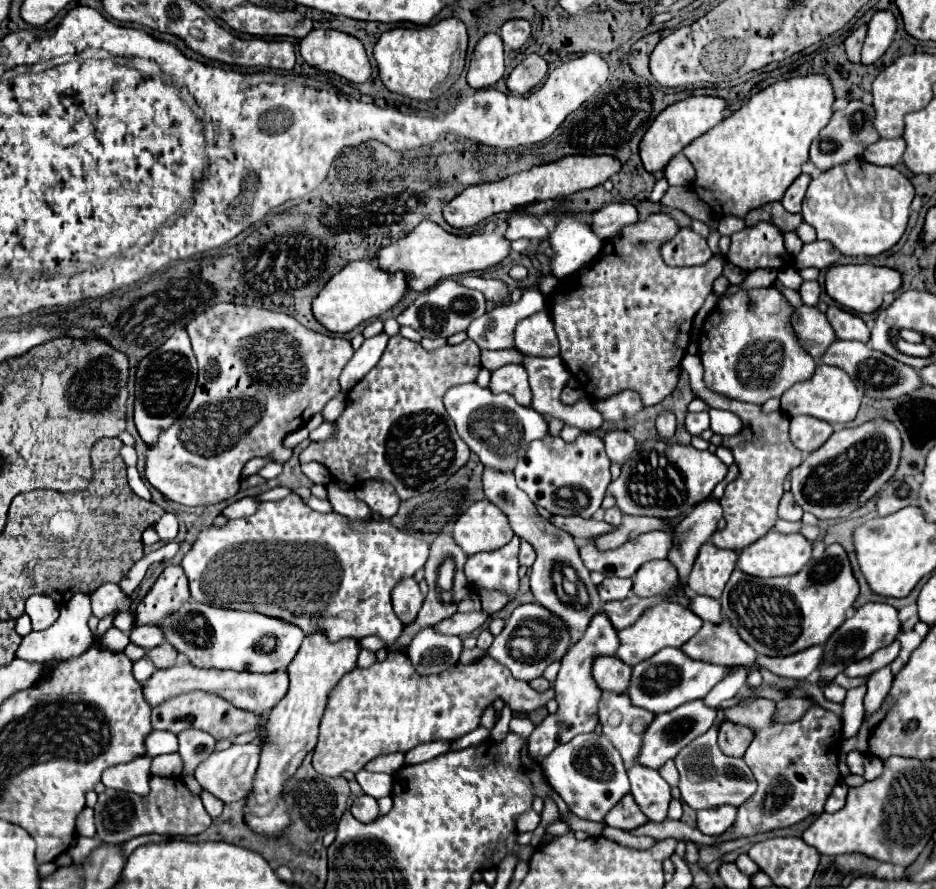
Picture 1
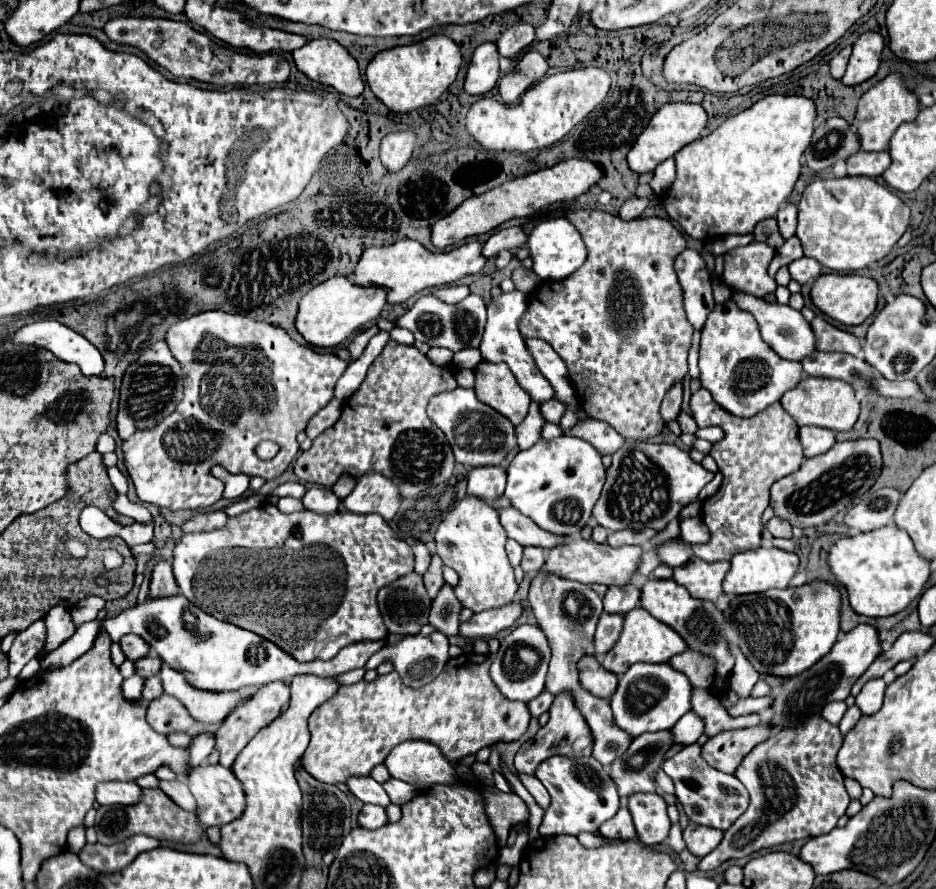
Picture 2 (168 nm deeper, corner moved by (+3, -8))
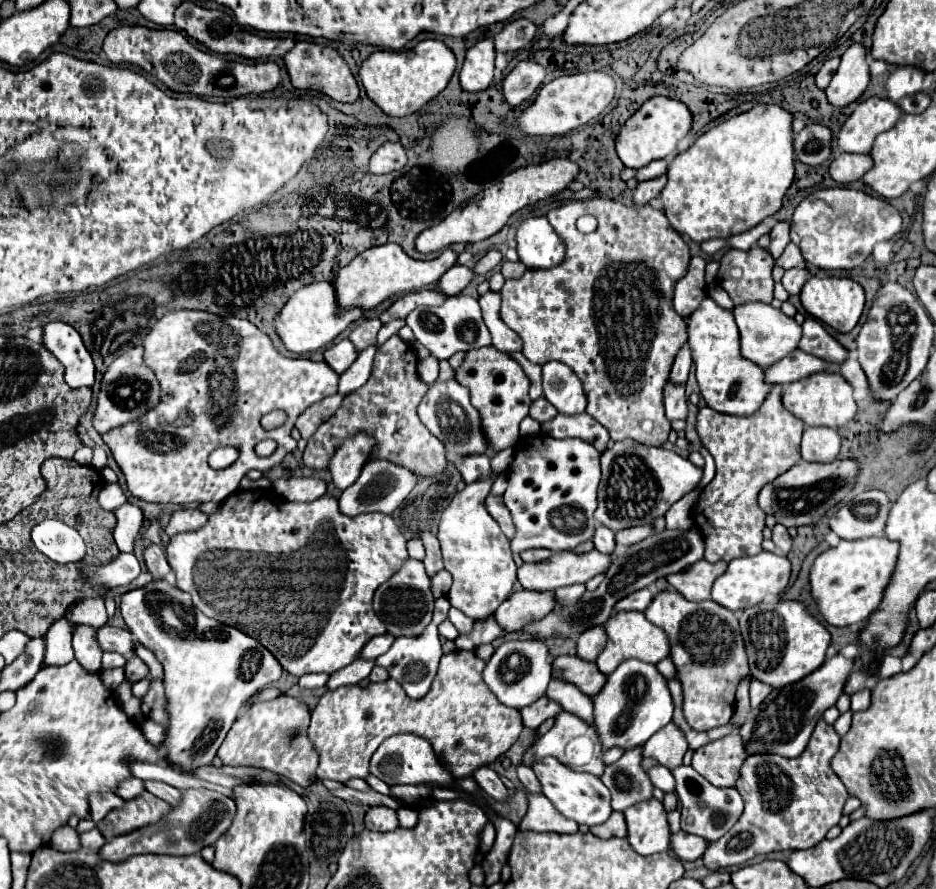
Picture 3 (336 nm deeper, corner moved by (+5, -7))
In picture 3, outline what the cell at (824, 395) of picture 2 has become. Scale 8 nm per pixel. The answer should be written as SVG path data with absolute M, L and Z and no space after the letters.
M819 372L797 382L787 384L783 394L783 406L805 422L805 426L827 426L827 428L841 428L851 422L857 414L857 402L853 398L851 384L837 372Z

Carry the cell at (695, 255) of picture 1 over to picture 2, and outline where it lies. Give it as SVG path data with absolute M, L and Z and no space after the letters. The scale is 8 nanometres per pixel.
M685 249L677 257L675 269L683 289L685 315L695 329L701 329L707 315L715 307L711 293L711 275L707 271L705 259L695 249Z

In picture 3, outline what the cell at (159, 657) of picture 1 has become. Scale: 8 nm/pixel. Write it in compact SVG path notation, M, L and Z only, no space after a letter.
M133 656L133 658L127 660L127 664L125 664L125 676L127 676L127 680L139 682L139 680L143 680L147 674L149 674L149 668L147 668L147 664L145 664L141 658Z

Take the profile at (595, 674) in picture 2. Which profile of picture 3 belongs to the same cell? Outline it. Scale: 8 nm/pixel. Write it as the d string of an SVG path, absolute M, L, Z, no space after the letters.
M557 656L553 660L553 676L573 682L587 696L595 696L603 688L603 682L607 682L607 676L597 670L595 662L583 662L579 656Z

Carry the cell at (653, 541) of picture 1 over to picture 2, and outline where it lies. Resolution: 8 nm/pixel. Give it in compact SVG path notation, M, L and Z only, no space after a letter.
M571 539L563 545L557 545L553 547L549 553L547 553L547 561L545 565L541 567L543 573L549 573L549 575L557 575L557 577L563 577L563 579L571 579L571 581L579 581L579 583L585 583L585 585L593 585L593 583L603 583L603 585L629 585L631 577L635 575L637 571L637 563L641 559L641 547L619 547L619 549L613 549L609 547L607 543L599 545L599 543L593 543L593 539L585 541L585 539Z

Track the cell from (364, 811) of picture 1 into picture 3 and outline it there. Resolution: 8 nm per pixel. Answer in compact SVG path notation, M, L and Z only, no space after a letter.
M371 806L365 814L365 828L367 830L387 832L387 830L395 830L397 826L399 826L397 814L395 814L395 810L391 810L387 806Z

